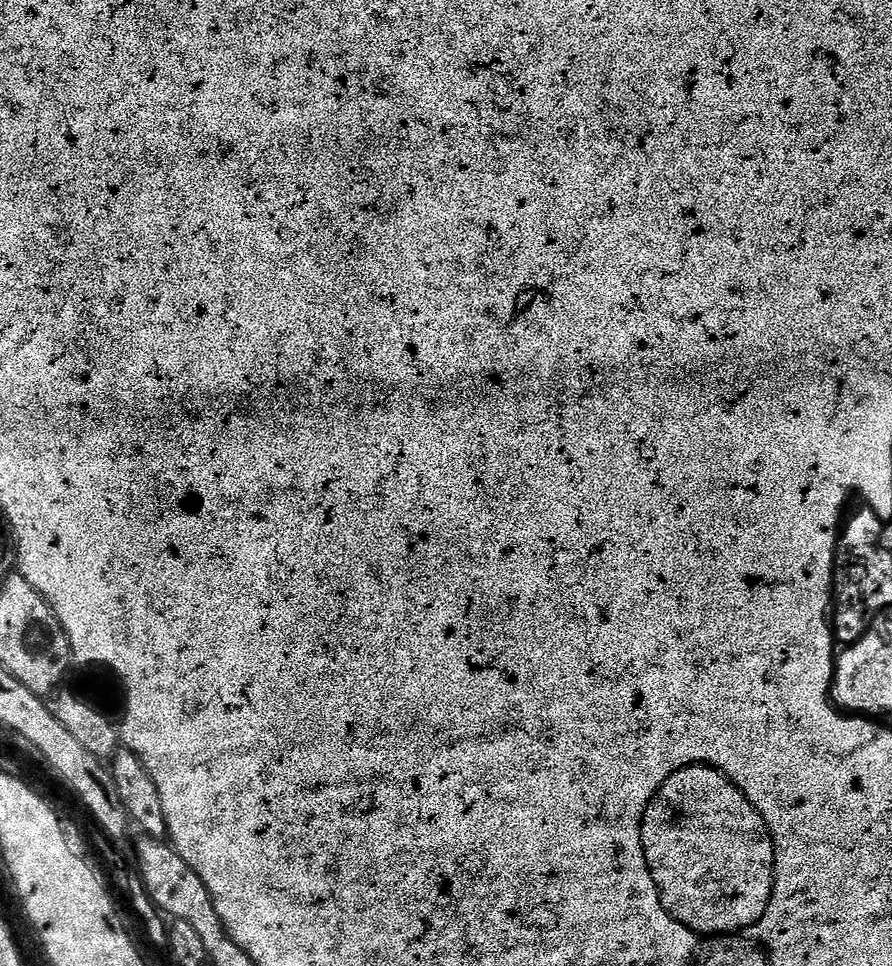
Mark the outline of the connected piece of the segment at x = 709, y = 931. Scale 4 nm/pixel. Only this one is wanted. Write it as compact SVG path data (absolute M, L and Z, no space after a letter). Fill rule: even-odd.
M692 765L671 775L648 803L640 833L662 906L682 926L701 937L716 938L721 934L740 934L743 928L755 929L759 925L770 906L776 877L774 842L762 814L716 768Z

